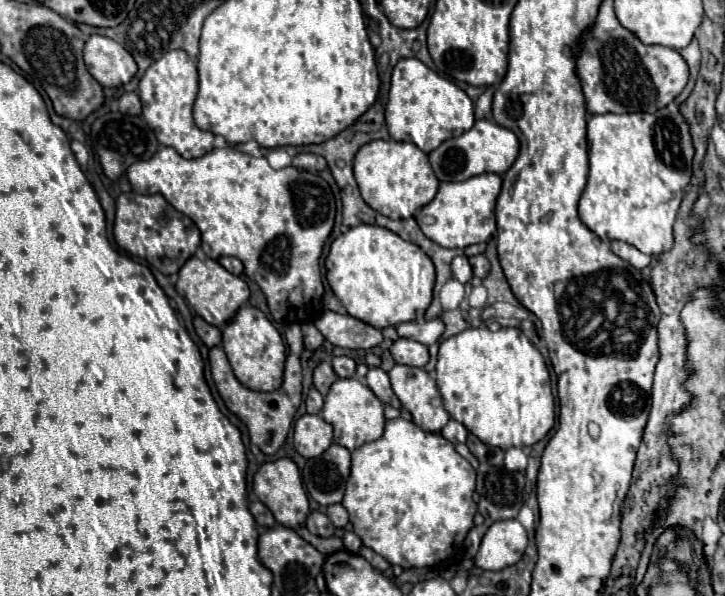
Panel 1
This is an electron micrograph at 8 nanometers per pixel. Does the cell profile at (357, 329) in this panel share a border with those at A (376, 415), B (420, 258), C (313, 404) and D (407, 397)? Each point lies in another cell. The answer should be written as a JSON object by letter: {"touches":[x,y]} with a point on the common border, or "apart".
{"A":"apart","B":{"touches":[363,321]},"C":"apart","D":"apart"}

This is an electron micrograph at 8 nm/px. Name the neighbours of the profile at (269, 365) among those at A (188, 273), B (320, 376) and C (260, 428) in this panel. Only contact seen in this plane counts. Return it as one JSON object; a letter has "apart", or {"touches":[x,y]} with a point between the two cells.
{"A":{"touches":[236,313]},"B":"apart","C":{"touches":[244,385]}}

